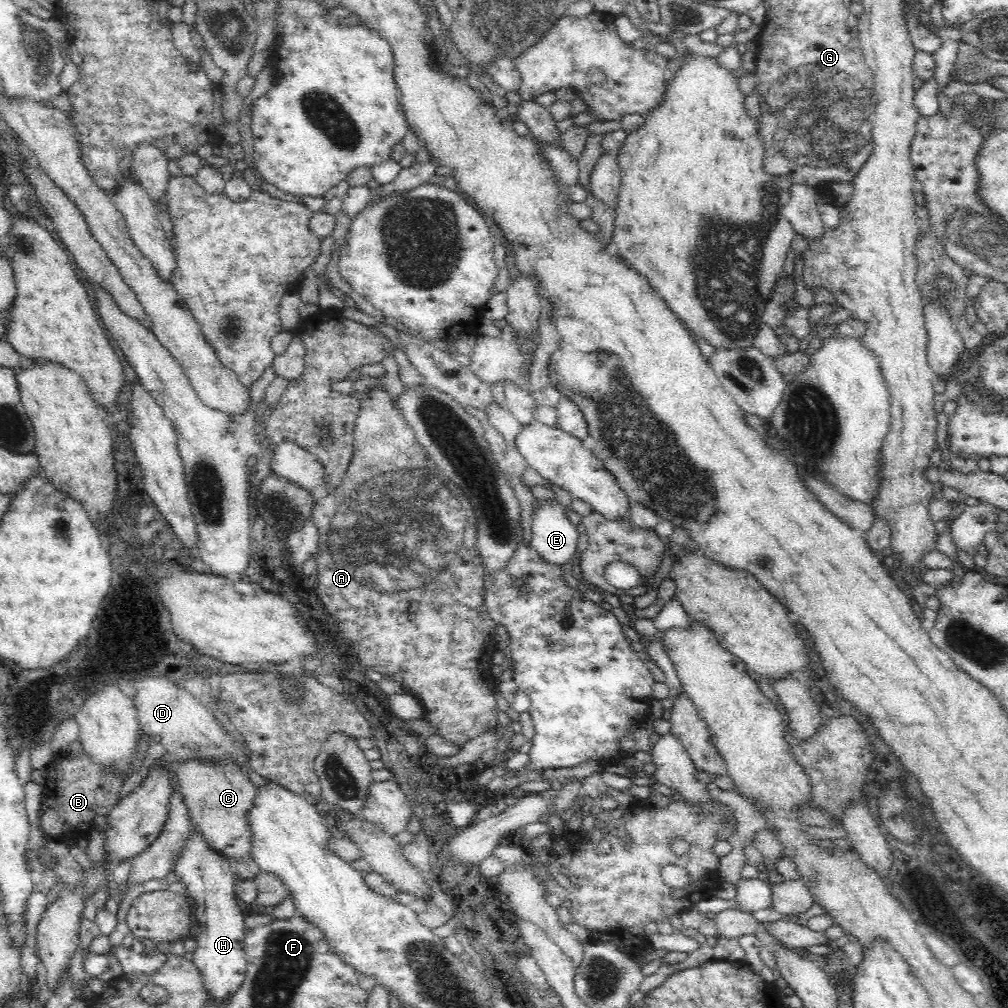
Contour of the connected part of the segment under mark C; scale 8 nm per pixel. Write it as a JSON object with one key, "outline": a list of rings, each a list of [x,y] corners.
{"outline":[[[187,759],[186,761],[178,762],[179,766],[176,770],[177,786],[182,796],[182,801],[187,806],[191,823],[200,831],[200,835],[204,838],[214,850],[225,854],[229,858],[244,858],[251,854],[251,826],[250,819],[246,818],[250,814],[250,806],[254,802],[254,797],[257,796],[257,788],[242,773],[234,763],[229,765],[228,772],[218,761],[196,761],[196,759]]]}

